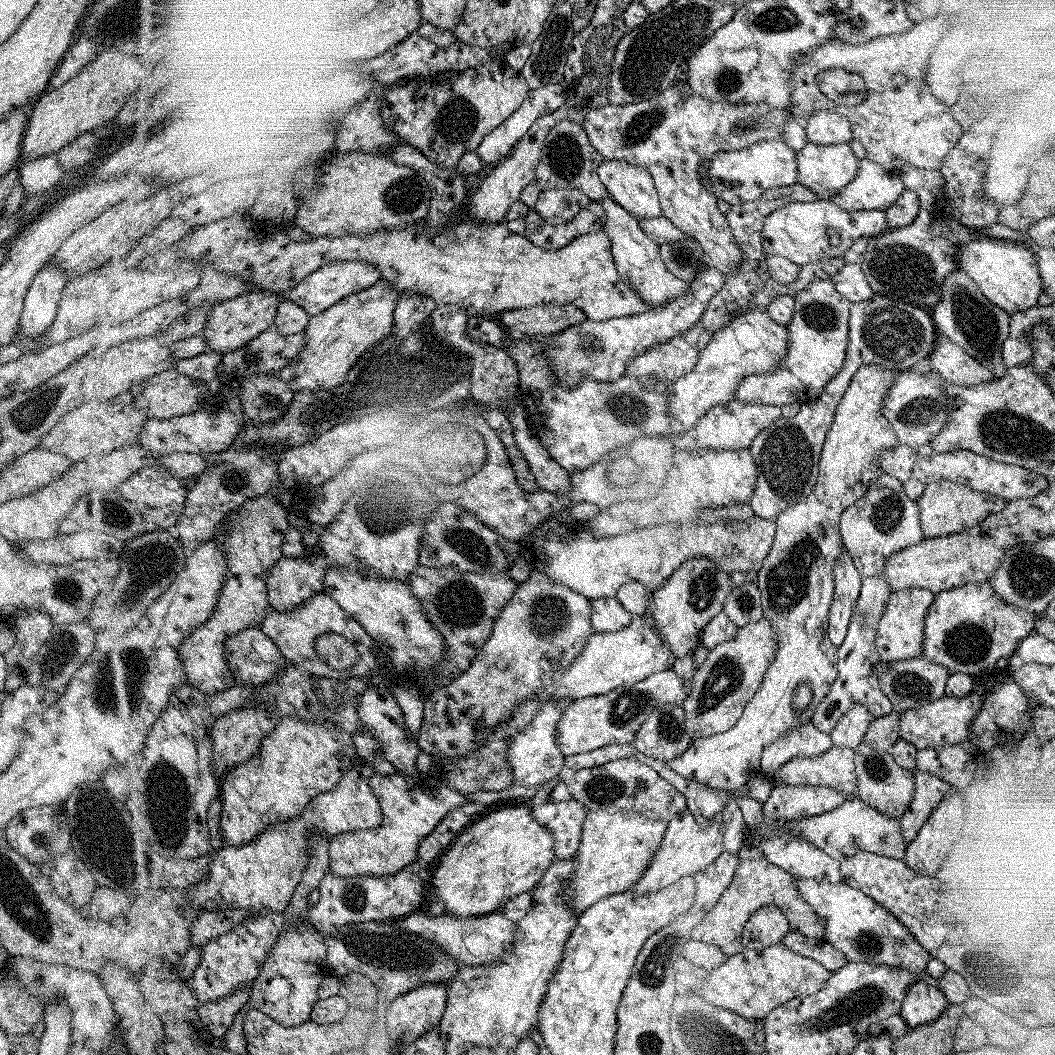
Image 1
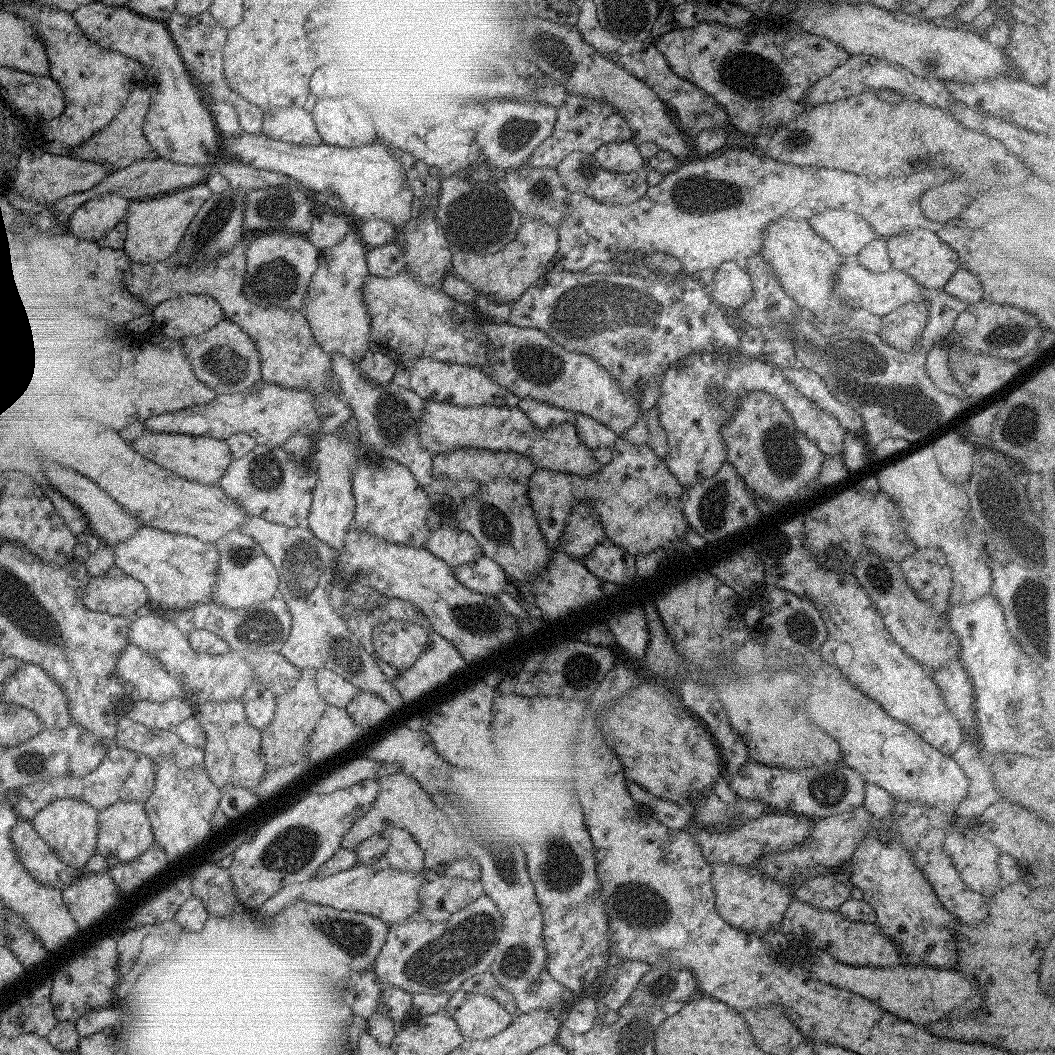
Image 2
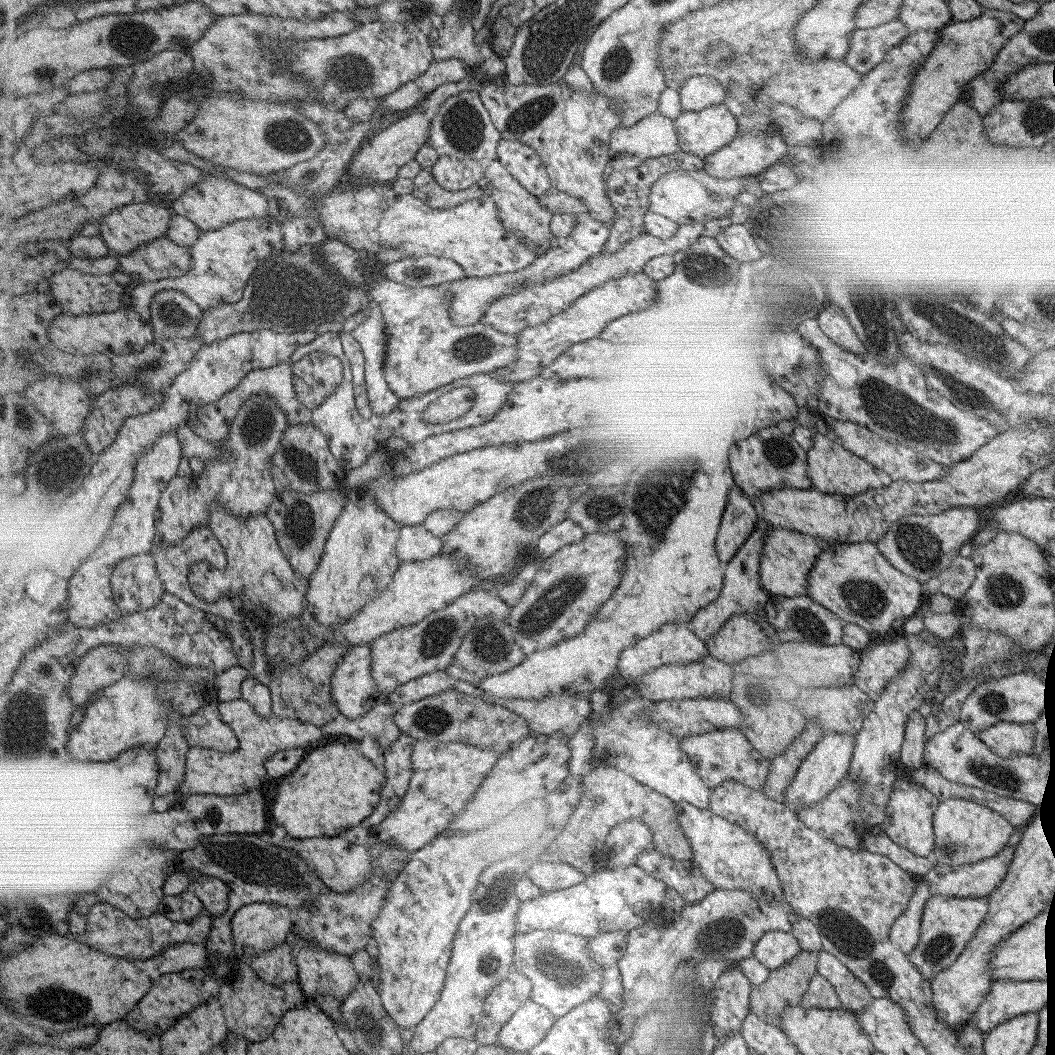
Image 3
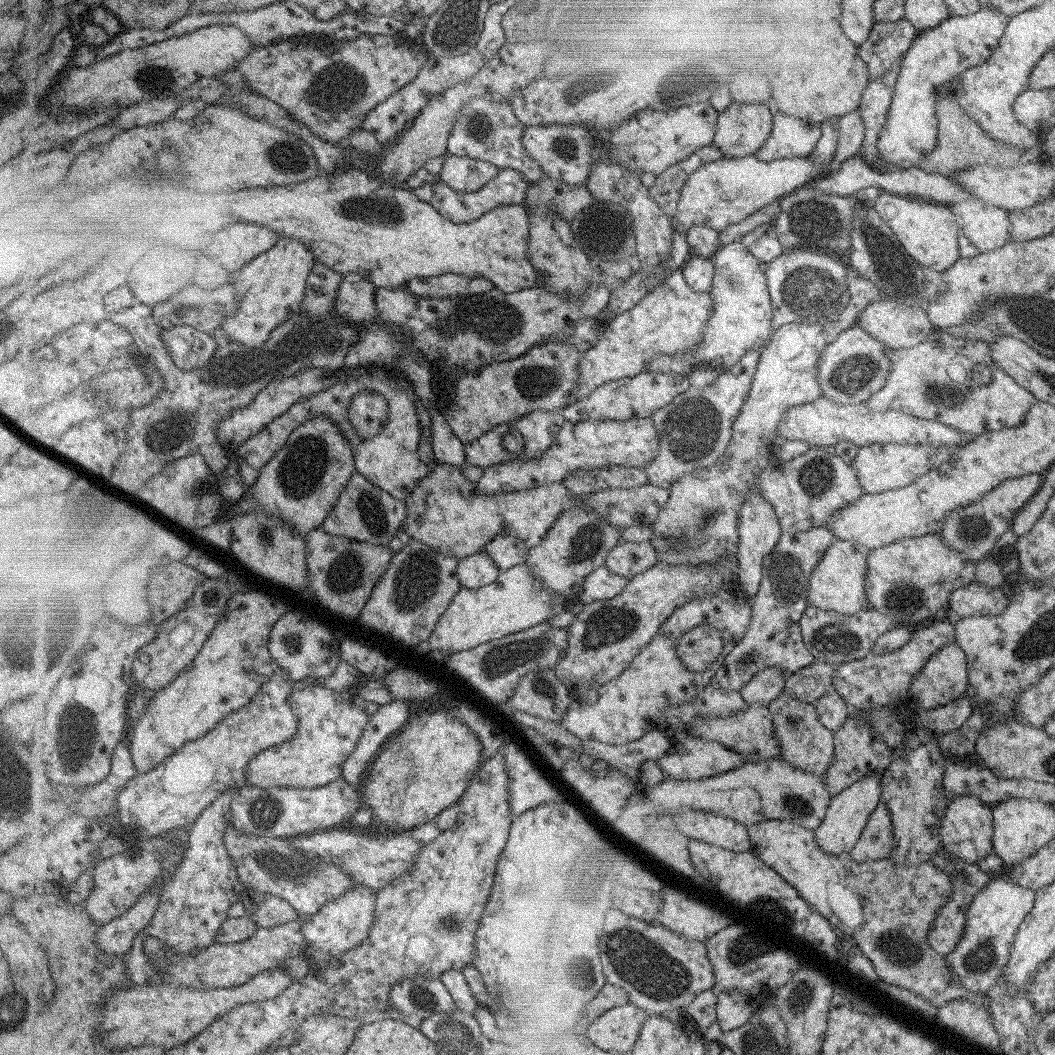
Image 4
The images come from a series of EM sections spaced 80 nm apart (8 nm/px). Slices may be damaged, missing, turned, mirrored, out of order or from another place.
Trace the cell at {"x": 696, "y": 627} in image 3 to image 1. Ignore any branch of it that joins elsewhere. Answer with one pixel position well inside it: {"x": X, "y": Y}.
{"x": 857, "y": 679}

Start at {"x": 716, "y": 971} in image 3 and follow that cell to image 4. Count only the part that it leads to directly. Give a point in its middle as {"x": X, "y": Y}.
{"x": 762, "y": 1045}

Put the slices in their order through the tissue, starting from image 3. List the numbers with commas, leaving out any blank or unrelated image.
3, 1, 4, 2

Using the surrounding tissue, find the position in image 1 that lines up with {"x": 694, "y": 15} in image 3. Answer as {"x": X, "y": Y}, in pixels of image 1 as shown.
{"x": 815, "y": 42}

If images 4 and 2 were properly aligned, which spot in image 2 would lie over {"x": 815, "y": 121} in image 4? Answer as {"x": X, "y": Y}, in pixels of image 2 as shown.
{"x": 268, "y": 110}

